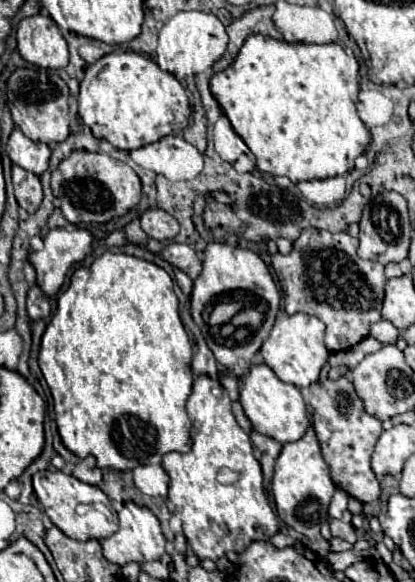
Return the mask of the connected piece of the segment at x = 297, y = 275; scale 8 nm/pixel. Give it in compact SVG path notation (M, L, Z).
M308 228L300 234L300 238L294 242L294 248L290 254L282 256L280 252L272 256L272 266L274 272L280 280L282 292L284 292L284 310L286 314L296 314L296 312L306 312L312 316L318 316L326 324L326 348L330 352L340 352L348 350L360 340L364 340L370 332L370 326L378 320L382 320L380 310L382 310L382 300L384 300L384 286L386 286L386 276L384 276L384 266L372 260L362 260L356 254L358 250L358 238L352 238L348 232L326 232L326 230L316 230Z

